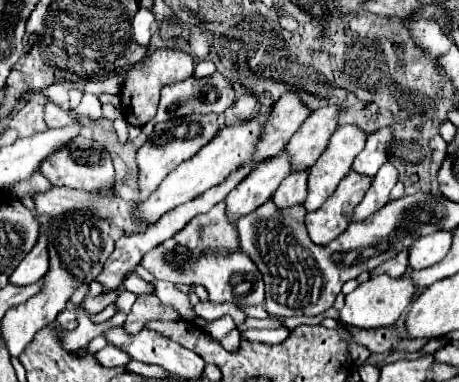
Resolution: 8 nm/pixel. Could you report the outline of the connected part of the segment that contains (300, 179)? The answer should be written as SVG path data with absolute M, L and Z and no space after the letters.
M292 172L286 176L272 196L276 208L290 208L306 200L306 172Z

